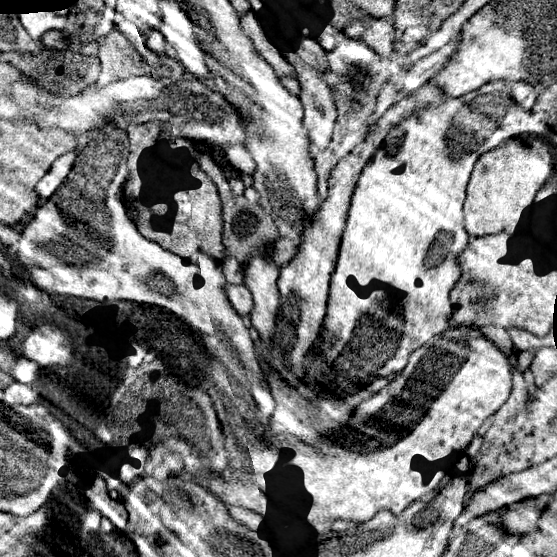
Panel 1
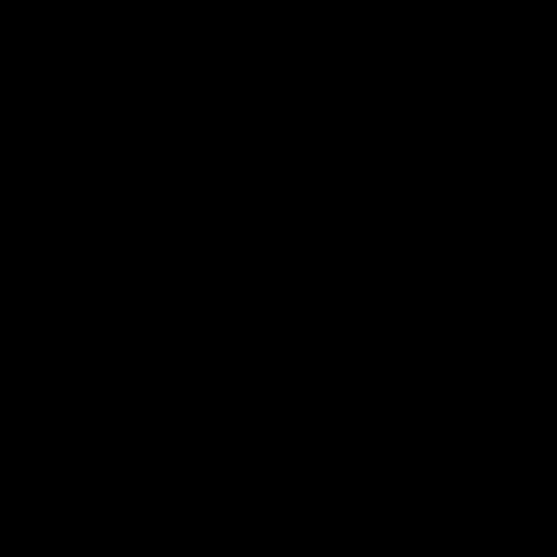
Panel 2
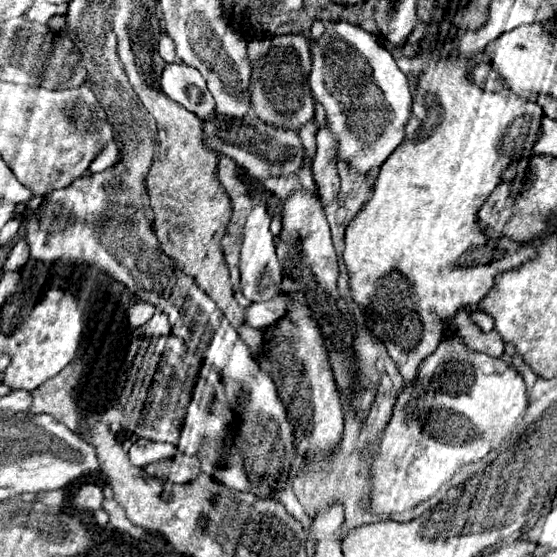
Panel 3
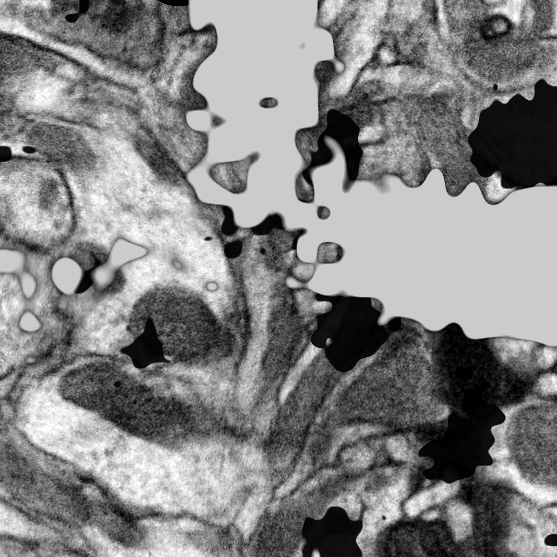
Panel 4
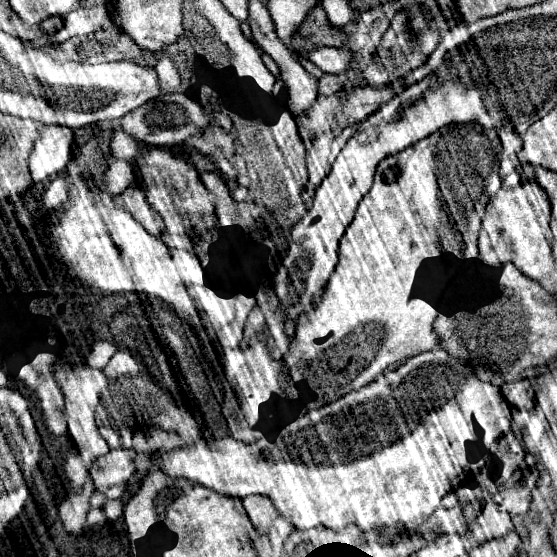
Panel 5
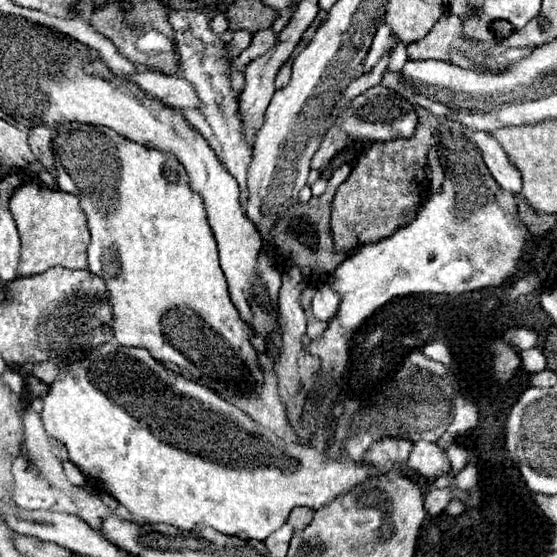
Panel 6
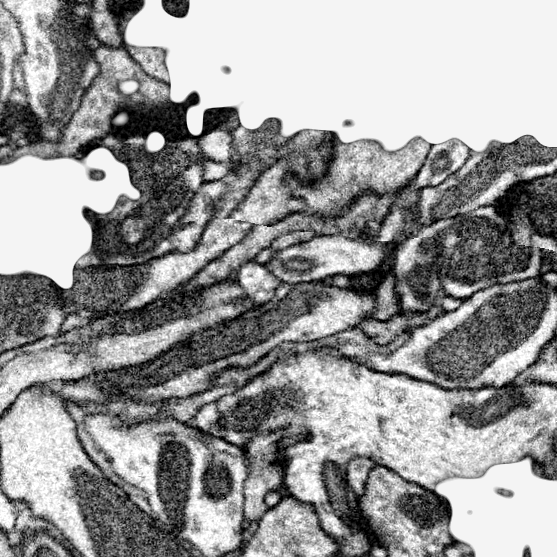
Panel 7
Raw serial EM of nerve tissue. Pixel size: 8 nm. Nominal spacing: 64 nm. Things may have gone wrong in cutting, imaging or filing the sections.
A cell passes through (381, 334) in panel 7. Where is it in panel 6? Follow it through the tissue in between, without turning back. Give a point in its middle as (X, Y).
(254, 98)

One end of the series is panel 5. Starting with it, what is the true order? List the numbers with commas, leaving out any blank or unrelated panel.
5, 6, 1, 4, 3, 7

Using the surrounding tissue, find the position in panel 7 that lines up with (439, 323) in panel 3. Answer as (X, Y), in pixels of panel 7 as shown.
(262, 445)

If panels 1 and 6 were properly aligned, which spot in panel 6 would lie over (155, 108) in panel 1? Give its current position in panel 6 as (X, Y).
(406, 87)

